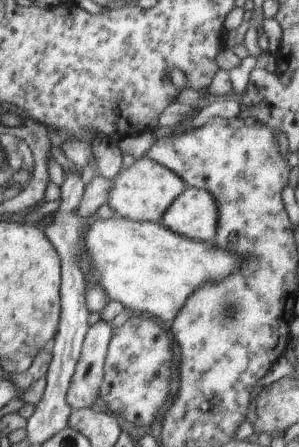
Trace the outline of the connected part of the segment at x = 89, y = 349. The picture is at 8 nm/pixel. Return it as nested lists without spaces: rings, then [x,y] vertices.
[[[101,320],[88,327],[85,332],[65,396],[73,411],[93,407],[92,402],[98,395],[103,377],[104,357],[111,332],[112,328]]]

